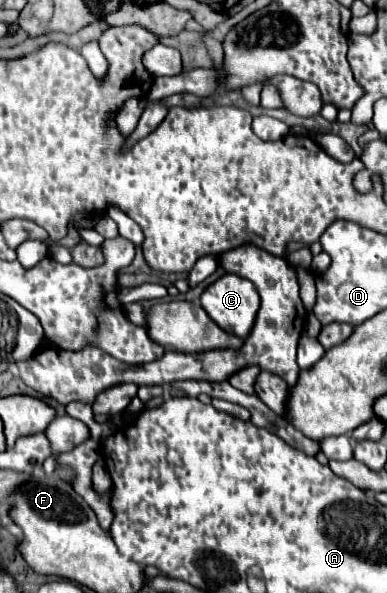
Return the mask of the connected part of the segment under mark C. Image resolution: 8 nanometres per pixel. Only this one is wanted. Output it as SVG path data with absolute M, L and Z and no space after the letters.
M235 274L221 276L201 294L201 306L213 322L243 340L251 332L259 302L255 286Z

